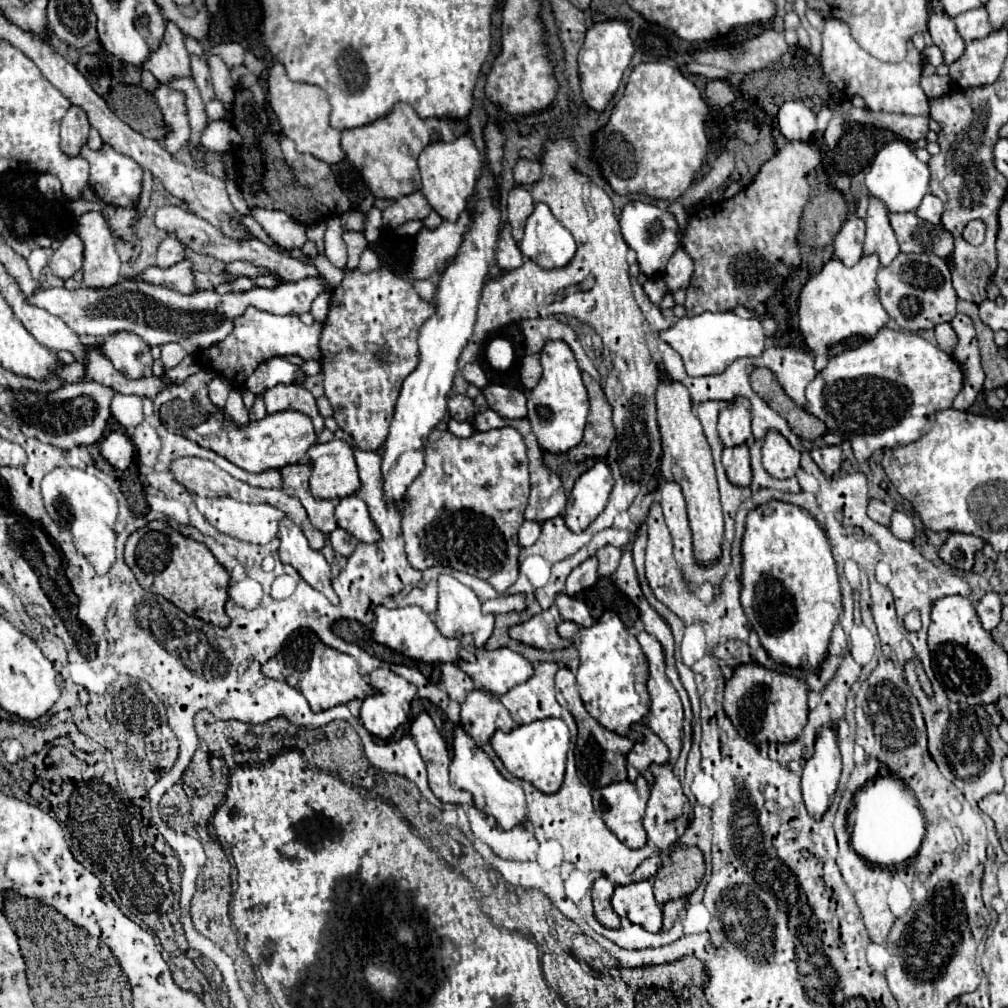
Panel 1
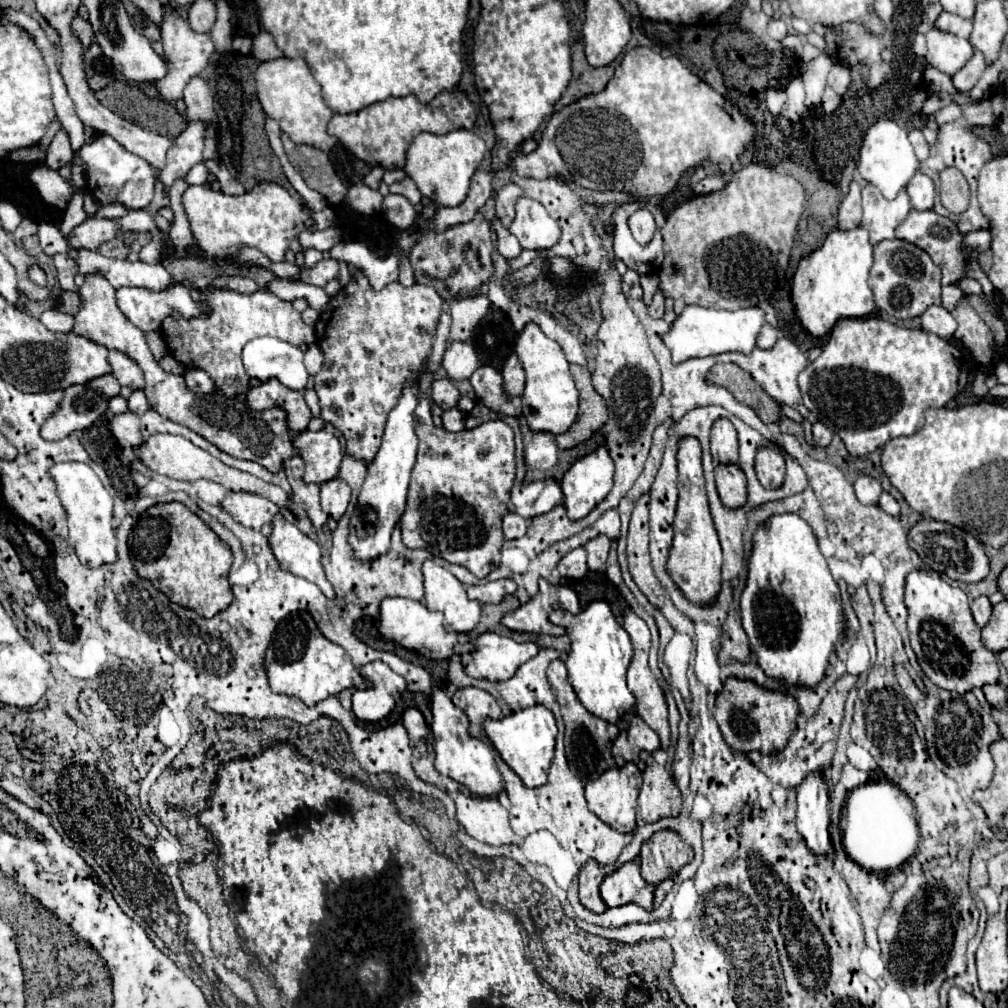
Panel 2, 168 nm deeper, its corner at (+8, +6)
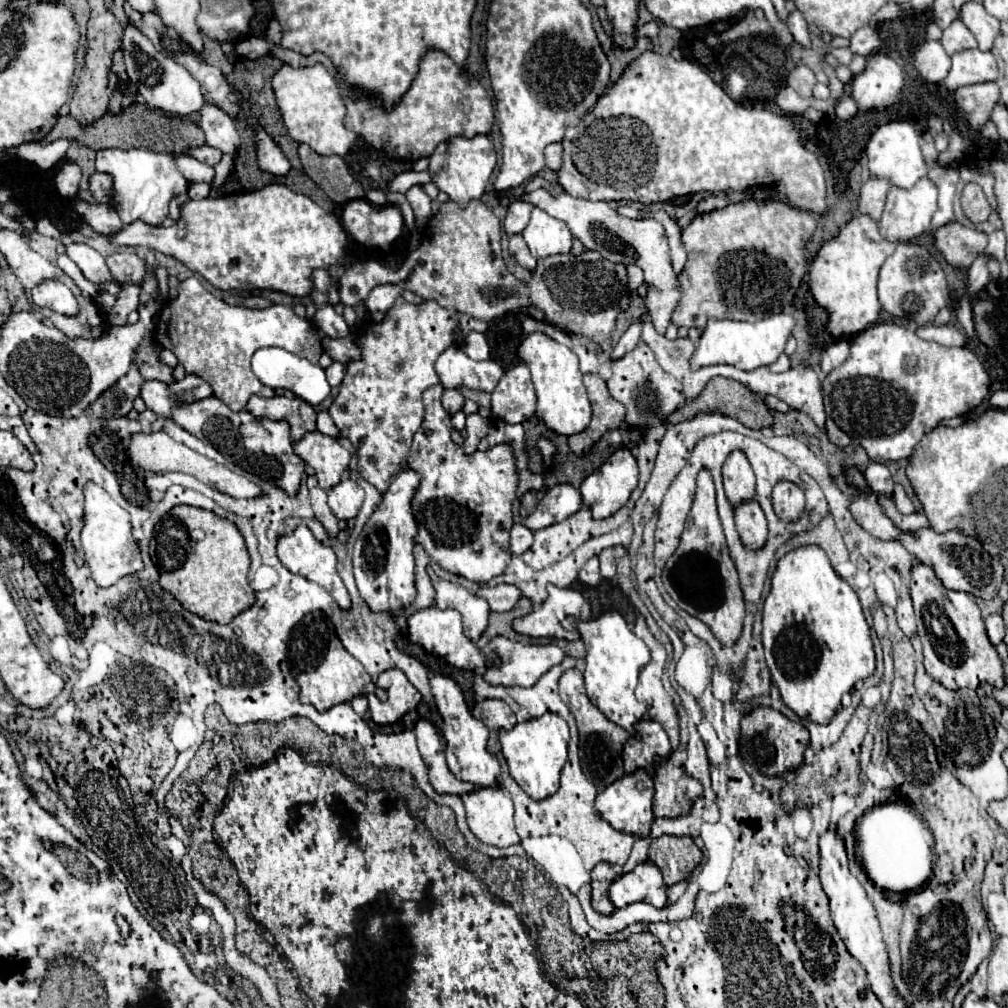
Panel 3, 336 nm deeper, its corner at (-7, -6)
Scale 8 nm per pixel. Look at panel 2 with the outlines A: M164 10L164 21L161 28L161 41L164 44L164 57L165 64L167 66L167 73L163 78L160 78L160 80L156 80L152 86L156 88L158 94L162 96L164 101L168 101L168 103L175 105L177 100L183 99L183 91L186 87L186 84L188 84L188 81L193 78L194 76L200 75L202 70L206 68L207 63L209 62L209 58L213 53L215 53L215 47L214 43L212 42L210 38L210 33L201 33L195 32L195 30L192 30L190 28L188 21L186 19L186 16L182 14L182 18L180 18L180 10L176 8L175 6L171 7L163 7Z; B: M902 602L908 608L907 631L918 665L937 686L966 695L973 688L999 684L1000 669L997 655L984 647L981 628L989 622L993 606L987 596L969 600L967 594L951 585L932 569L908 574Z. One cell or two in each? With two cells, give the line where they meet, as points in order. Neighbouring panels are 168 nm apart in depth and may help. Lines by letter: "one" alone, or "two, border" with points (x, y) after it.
A: one
B: two, border (970, 600), (968, 604), (972, 617), (980, 629)

